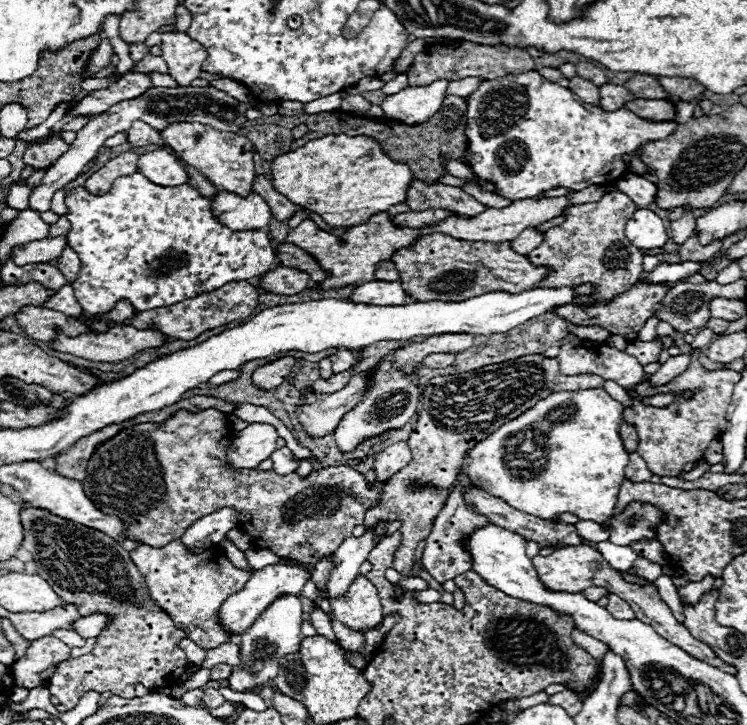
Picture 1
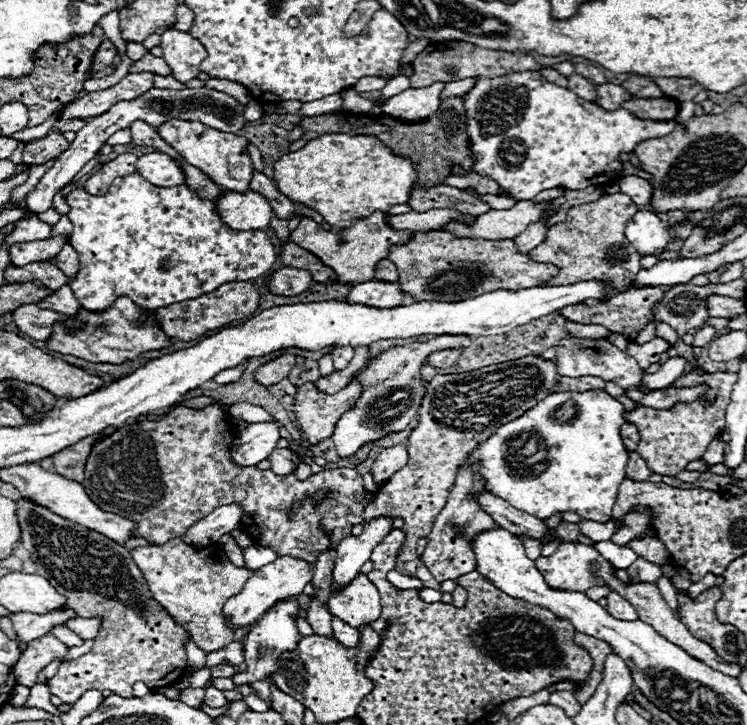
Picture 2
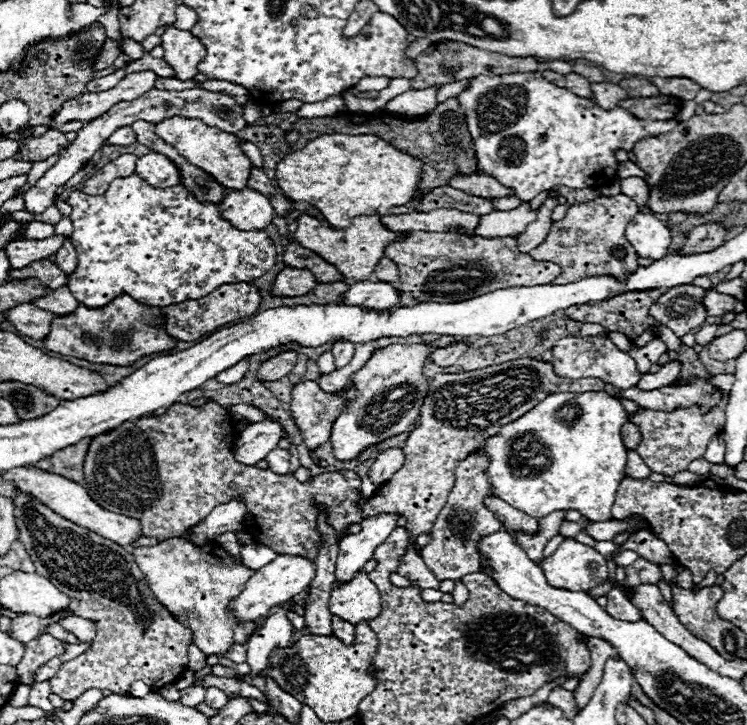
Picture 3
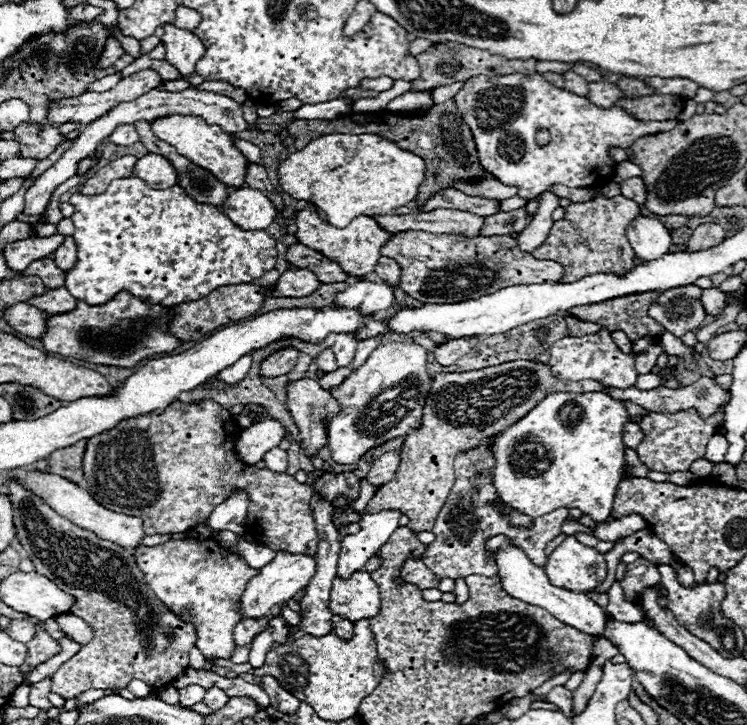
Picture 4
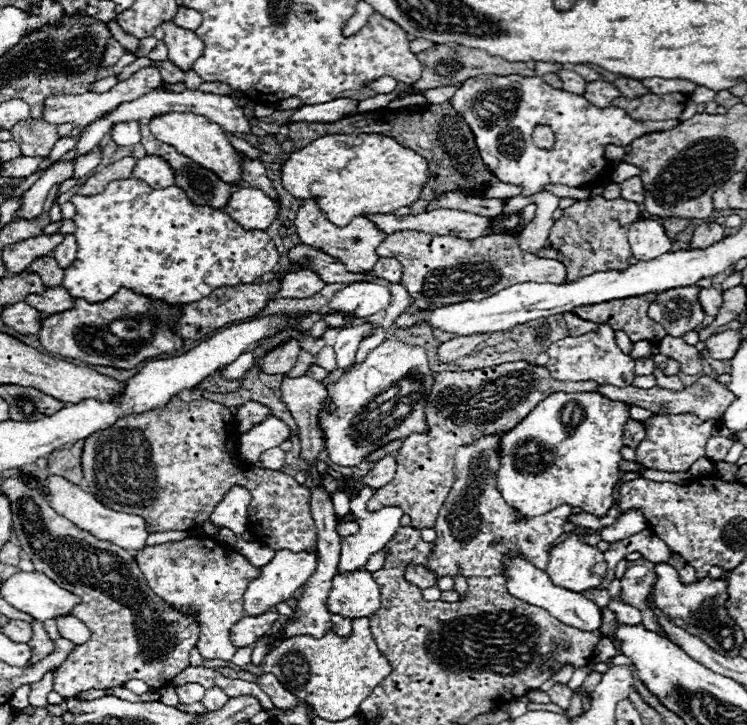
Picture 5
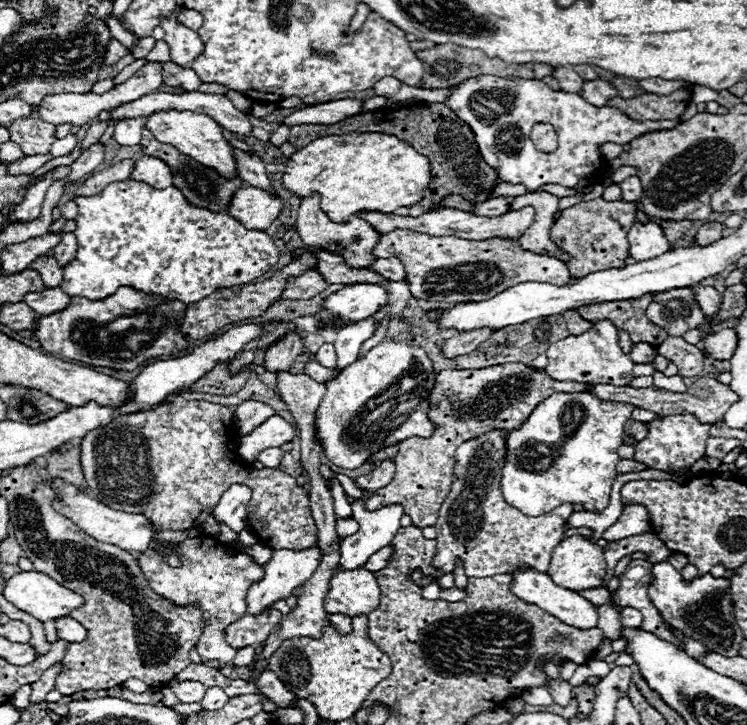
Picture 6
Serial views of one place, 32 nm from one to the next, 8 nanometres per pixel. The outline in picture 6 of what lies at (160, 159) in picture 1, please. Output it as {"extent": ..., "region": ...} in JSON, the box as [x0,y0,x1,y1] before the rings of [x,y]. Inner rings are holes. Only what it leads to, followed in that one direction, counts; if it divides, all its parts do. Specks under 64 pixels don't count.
{"extent":[132,156,172,188],"region":[[[144,156],[140,160],[136,160],[134,170],[132,170],[132,178],[150,184],[152,188],[168,188],[172,186],[172,170],[170,166],[156,158],[156,156]]]}

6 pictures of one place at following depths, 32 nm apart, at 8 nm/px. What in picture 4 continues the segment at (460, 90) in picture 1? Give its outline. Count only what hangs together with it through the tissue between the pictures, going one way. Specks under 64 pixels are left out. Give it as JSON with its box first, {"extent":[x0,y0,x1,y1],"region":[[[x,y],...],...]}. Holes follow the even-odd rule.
{"extent":[432,84,464,102],"region":[[[450,84],[450,86],[444,86],[444,88],[438,88],[432,92],[432,98],[434,102],[444,102],[444,100],[450,100],[458,94],[458,90],[462,90],[464,84]]]}

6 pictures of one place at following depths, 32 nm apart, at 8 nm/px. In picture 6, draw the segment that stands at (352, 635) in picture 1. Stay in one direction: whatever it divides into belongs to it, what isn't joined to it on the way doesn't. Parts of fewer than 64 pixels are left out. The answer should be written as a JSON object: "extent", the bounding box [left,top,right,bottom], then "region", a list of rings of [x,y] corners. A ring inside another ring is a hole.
{"extent":[330,614,352,634],"region":[[[330,614],[330,622],[340,634],[350,634],[352,632],[352,618],[344,614]]]}

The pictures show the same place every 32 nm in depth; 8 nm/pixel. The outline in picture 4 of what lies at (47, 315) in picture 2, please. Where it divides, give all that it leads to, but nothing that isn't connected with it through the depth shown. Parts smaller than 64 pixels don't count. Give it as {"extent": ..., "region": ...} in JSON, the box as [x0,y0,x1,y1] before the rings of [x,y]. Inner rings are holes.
{"extent":[4,302,50,338],"region":[[[20,302],[4,310],[4,320],[10,326],[14,326],[16,332],[32,338],[42,338],[42,334],[48,328],[48,318],[50,318],[48,312],[42,312],[30,306],[28,302]]]}

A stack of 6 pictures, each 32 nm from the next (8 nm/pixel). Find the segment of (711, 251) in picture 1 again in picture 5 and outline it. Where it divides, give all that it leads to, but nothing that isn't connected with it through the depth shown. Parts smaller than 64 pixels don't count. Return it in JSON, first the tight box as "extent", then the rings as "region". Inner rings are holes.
{"extent":[690,222,724,248],"region":[[[716,222],[702,224],[694,230],[694,236],[690,240],[690,248],[708,248],[724,238],[724,228]]]}

